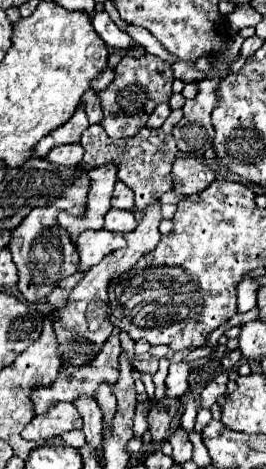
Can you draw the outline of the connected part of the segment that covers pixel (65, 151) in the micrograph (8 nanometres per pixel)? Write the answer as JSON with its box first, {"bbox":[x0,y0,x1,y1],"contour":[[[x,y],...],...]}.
{"bbox":[47,143,85,167],"contour":[[[71,143],[71,145],[59,145],[59,147],[51,149],[47,159],[51,159],[57,165],[71,167],[71,165],[77,165],[83,159],[83,153],[85,153],[85,149],[83,149],[81,143]]]}

